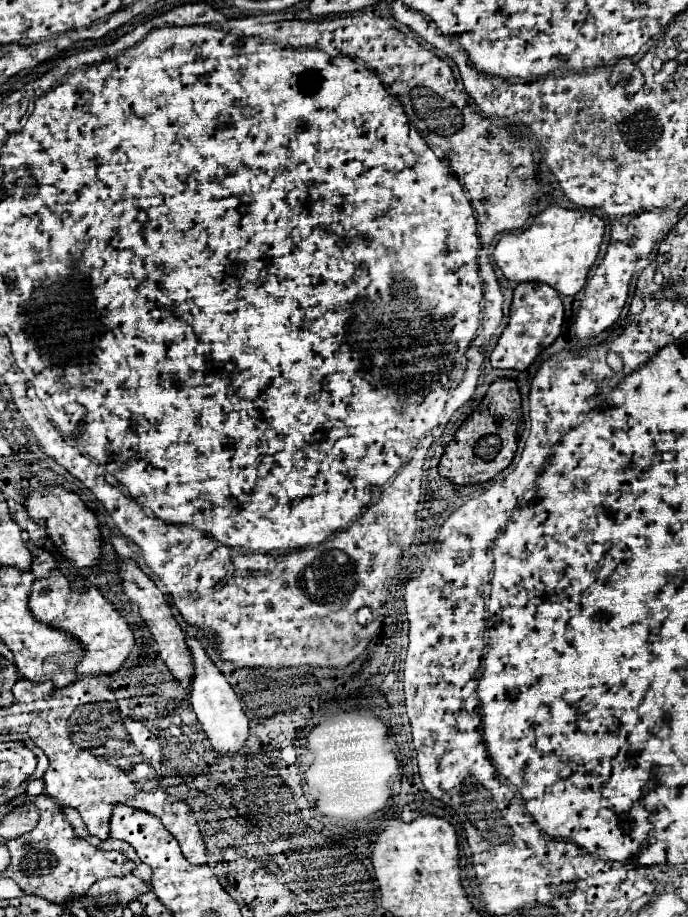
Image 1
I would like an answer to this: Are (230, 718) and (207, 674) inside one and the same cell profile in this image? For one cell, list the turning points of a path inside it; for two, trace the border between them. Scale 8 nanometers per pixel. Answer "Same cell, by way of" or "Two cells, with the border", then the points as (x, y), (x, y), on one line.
Same cell, by way of (224, 716)

